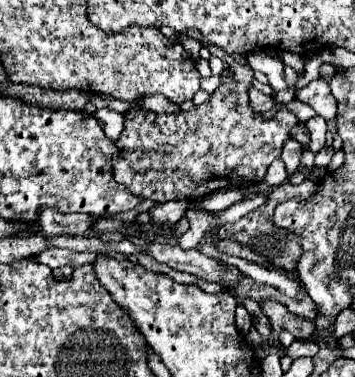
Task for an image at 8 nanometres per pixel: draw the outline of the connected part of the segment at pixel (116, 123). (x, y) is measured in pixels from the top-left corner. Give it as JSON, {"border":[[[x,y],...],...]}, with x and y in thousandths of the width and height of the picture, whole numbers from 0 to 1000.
{"border":[[[279,289],[268,300],[279,332],[290,337],[296,358],[341,358],[346,347],[346,305],[318,289]]]}

